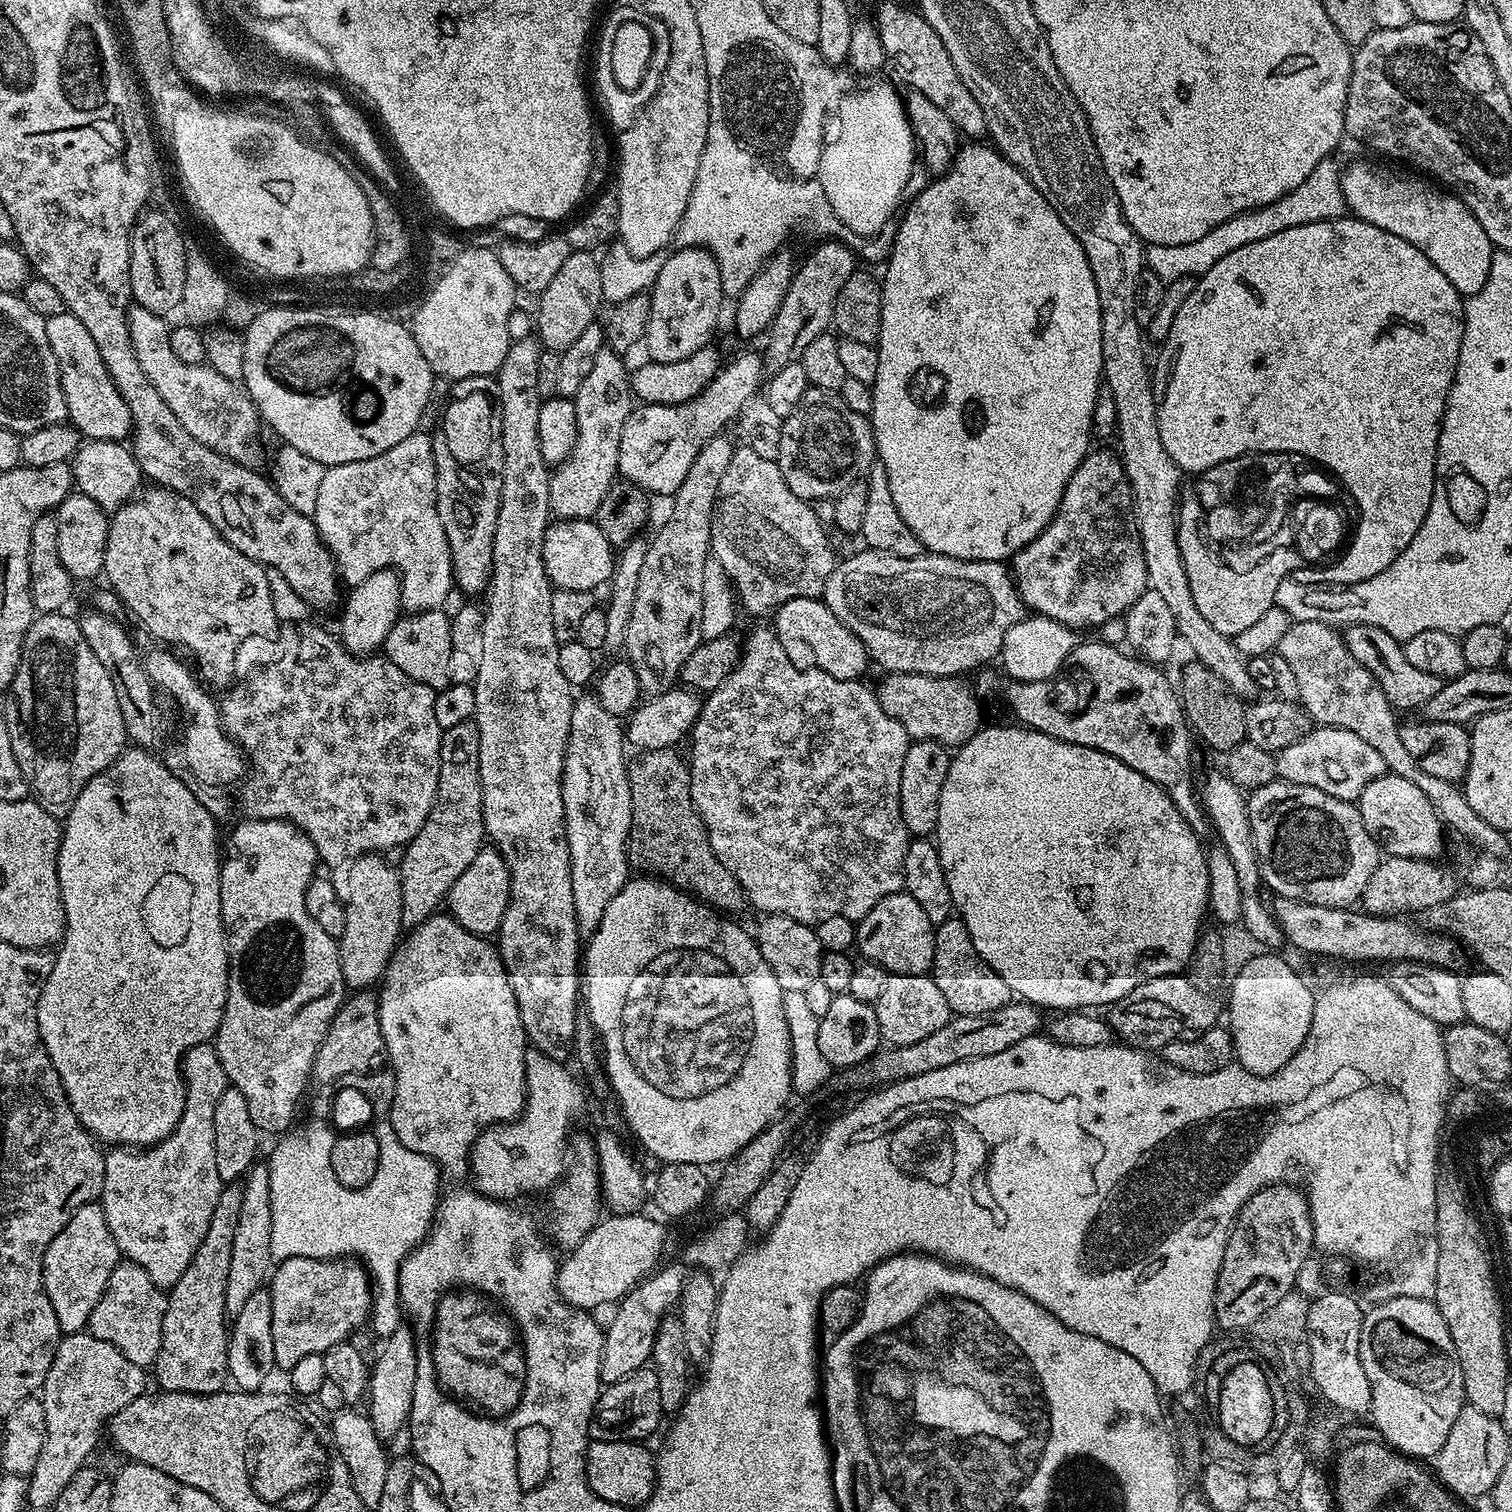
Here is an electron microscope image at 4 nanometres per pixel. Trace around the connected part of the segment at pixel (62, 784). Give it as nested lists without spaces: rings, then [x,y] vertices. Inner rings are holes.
[[[45,612],[32,621],[24,639],[20,665],[6,693],[14,758],[18,758],[22,774],[26,774],[29,793],[36,803],[43,806],[46,814],[57,818],[67,818],[86,782],[109,768],[129,743],[114,682],[110,682],[106,666],[98,662],[98,654],[94,654],[86,643],[79,619],[68,615],[64,612]]]

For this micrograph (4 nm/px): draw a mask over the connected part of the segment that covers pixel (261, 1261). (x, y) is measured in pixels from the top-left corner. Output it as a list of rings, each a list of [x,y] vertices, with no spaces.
[[[267,1163],[253,1164],[242,1181],[242,1187],[241,1213],[238,1214],[238,1227],[234,1230],[233,1253],[226,1282],[226,1314],[231,1317],[238,1315],[254,1291],[263,1287],[273,1263],[270,1254],[270,1174]]]

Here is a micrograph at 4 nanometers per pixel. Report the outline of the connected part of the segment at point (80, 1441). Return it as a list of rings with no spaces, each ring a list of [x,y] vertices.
[[[88,1331],[73,1332],[65,1335],[61,1339],[58,1350],[54,1354],[54,1362],[50,1362],[50,1374],[46,1374],[46,1382],[42,1389],[42,1399],[44,1409],[46,1410],[46,1442],[42,1442],[42,1454],[38,1454],[38,1466],[34,1466],[32,1475],[28,1481],[28,1504],[31,1507],[51,1509],[55,1504],[58,1494],[62,1494],[62,1490],[66,1490],[66,1482],[70,1482],[70,1478],[74,1478],[74,1474],[78,1474],[78,1470],[85,1467],[89,1463],[88,1455],[96,1448],[96,1443],[100,1440],[100,1432],[105,1431],[106,1425],[112,1419],[114,1414],[118,1414],[118,1410],[122,1410],[122,1406],[130,1406],[130,1402],[134,1402],[134,1398],[145,1395],[146,1387],[144,1388],[145,1369],[140,1368],[134,1362],[130,1362],[130,1358],[126,1358],[126,1354],[122,1354],[122,1350],[118,1350],[114,1346],[110,1346],[110,1342],[102,1342],[102,1338],[94,1338]]]

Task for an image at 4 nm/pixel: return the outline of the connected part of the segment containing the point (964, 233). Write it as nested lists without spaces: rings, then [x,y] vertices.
[[[968,142],[957,152],[954,162],[948,167],[945,176],[937,176],[912,200],[912,205],[908,209],[903,209],[896,226],[896,237],[892,243],[892,251],[886,257],[888,269],[882,275],[882,330],[880,331],[880,342],[878,345],[878,378],[871,384],[874,394],[874,406],[870,423],[872,425],[872,437],[876,439],[876,455],[878,463],[886,470],[886,478],[890,478],[890,495],[894,498],[894,506],[898,506],[898,514],[902,514],[902,522],[914,530],[918,542],[929,553],[937,556],[949,556],[959,560],[999,560],[1007,561],[1009,558],[1021,552],[1046,525],[1052,521],[1054,514],[1060,505],[1062,494],[1068,485],[1068,479],[1078,470],[1080,463],[1090,451],[1093,443],[1092,419],[1094,418],[1094,398],[1098,398],[1098,390],[1102,387],[1102,377],[1104,374],[1104,363],[1102,362],[1102,314],[1098,306],[1098,286],[1094,286],[1094,274],[1090,270],[1090,262],[1086,258],[1086,250],[1082,250],[1082,242],[1070,234],[1070,226],[1058,218],[1054,206],[1038,194],[1038,190],[1028,181],[1028,176],[1022,174],[1008,160],[1000,155],[999,151],[991,143]]]

